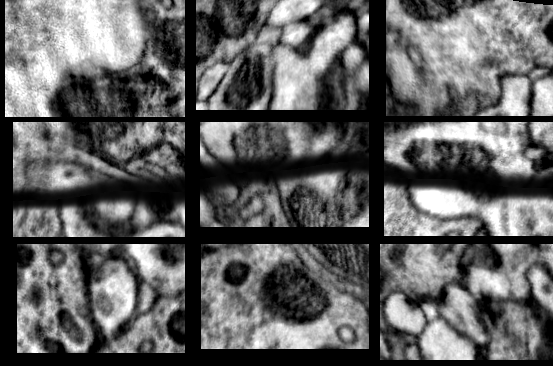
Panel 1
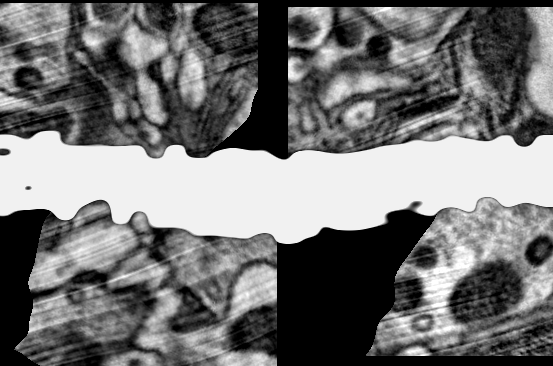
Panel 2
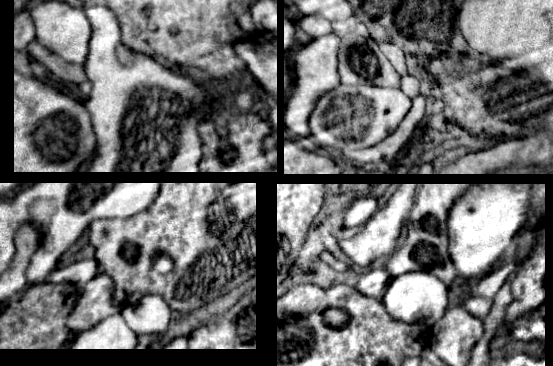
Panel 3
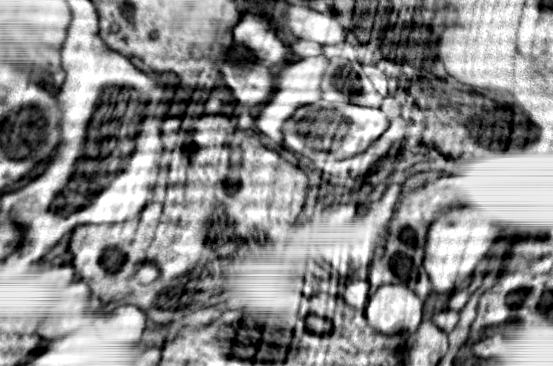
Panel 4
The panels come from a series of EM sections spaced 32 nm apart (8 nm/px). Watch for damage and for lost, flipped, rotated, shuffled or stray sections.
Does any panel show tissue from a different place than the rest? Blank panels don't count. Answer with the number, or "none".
none

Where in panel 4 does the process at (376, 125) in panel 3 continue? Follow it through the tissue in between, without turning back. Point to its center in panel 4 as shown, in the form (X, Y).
(321, 130)

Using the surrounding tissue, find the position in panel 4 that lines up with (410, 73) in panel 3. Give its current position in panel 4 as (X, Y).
(390, 95)

